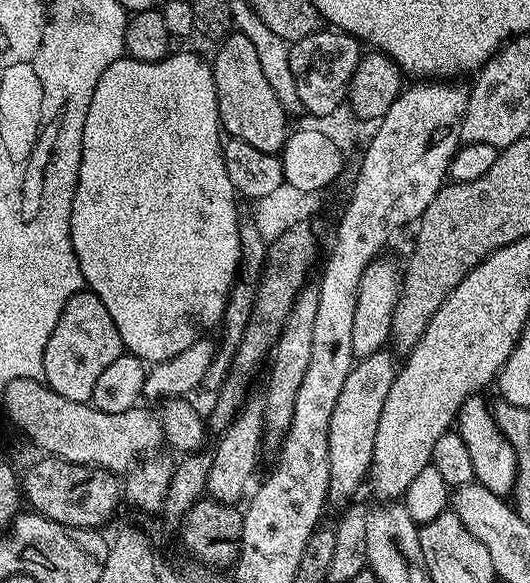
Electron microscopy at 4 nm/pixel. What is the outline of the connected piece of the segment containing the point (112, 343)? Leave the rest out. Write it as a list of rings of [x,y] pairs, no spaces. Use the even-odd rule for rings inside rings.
[[[83,288],[66,301],[56,328],[52,328],[52,336],[48,336],[48,348],[44,348],[44,381],[51,390],[64,396],[64,400],[90,402],[104,368],[123,353],[120,332],[112,316],[108,316],[104,300],[89,288]]]

